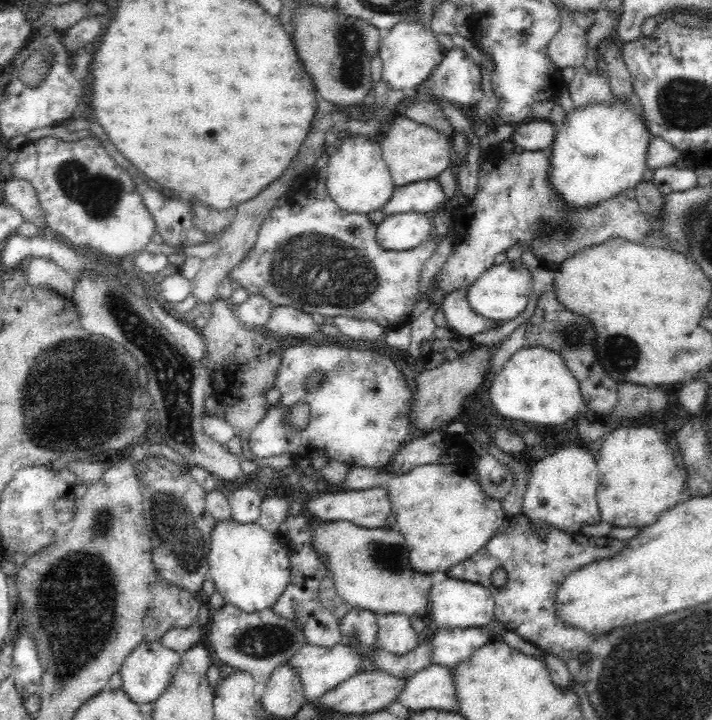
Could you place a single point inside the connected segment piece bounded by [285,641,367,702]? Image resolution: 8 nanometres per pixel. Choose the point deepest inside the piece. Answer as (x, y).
(320, 669)

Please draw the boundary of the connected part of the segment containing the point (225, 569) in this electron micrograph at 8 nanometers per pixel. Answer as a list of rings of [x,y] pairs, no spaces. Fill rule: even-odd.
[[[215,522],[210,532],[208,565],[215,588],[225,602],[234,604],[246,613],[274,607],[290,580],[290,561],[286,549],[278,542],[274,533],[263,529],[257,522]]]

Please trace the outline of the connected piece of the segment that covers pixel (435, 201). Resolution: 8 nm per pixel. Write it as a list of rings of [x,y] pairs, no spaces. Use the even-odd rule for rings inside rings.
[[[434,177],[427,181],[406,184],[406,186],[396,186],[390,200],[382,206],[381,210],[385,216],[402,214],[402,212],[433,214],[435,211],[443,210],[442,206],[447,199],[440,182],[437,177]]]

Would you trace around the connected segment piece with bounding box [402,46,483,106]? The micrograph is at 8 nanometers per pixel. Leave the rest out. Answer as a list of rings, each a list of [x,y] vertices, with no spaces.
[[[455,46],[444,51],[440,64],[436,64],[436,68],[430,72],[430,76],[418,88],[412,90],[412,96],[409,96],[402,103],[412,104],[424,99],[446,99],[446,101],[458,106],[460,104],[474,104],[479,102],[483,95],[481,80],[480,67],[474,63],[474,60],[464,50]]]

